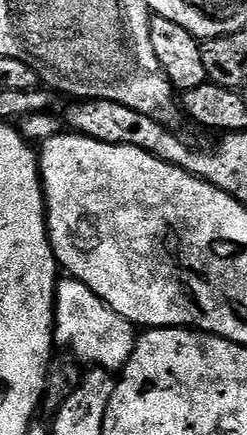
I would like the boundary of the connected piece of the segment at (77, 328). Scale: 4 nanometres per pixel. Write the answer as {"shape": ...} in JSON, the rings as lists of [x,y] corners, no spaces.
{"shape":[[[66,276],[59,281],[54,293],[54,340],[79,362],[118,372],[132,356],[136,327],[124,316],[112,312],[112,308],[108,308],[108,304],[88,288],[88,284]]]}

